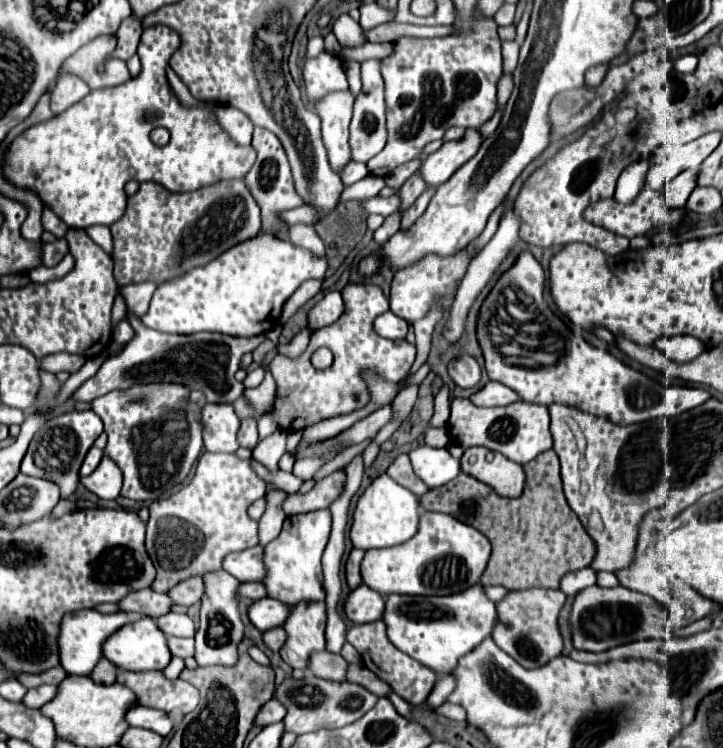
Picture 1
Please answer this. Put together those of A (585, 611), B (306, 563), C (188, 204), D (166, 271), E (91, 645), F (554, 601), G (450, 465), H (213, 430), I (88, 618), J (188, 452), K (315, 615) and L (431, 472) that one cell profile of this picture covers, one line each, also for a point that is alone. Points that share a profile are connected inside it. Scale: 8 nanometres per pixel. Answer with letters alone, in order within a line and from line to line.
A
B
C D
E I
F
G L
H
J
K

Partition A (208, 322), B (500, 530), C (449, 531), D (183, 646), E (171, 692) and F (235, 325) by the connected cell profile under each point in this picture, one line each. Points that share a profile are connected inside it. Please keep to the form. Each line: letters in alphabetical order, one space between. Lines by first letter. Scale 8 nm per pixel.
A F
B
C
D
E

